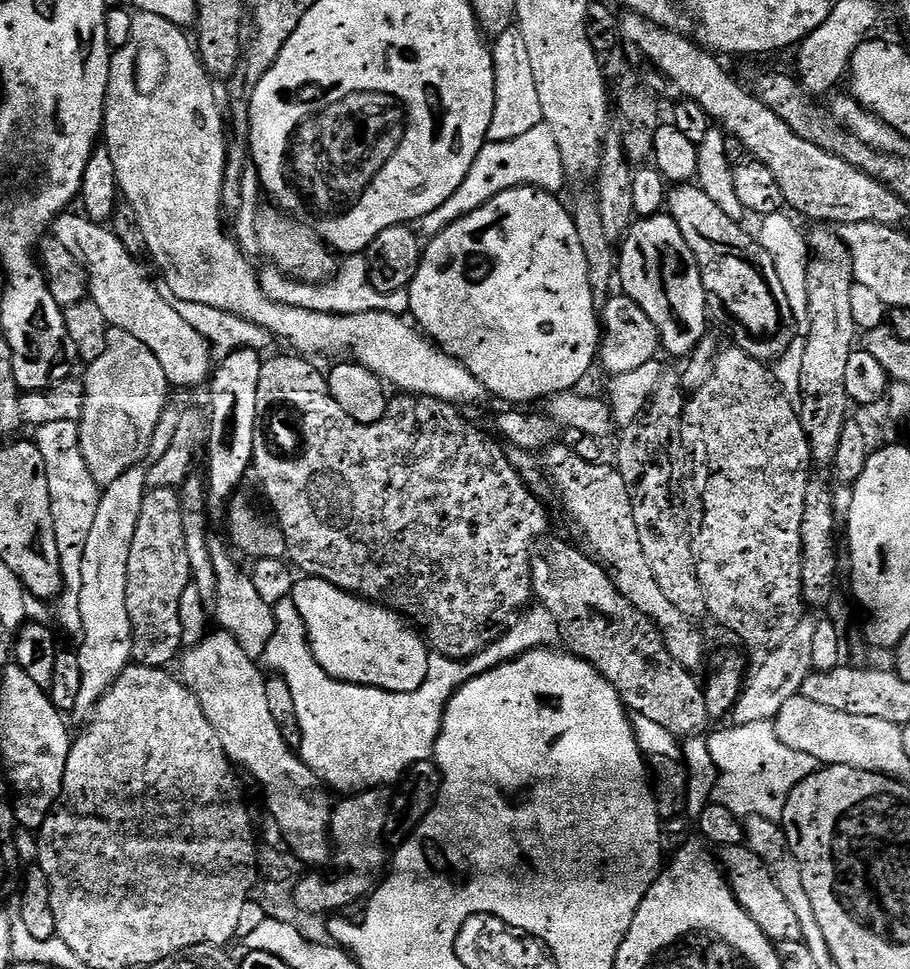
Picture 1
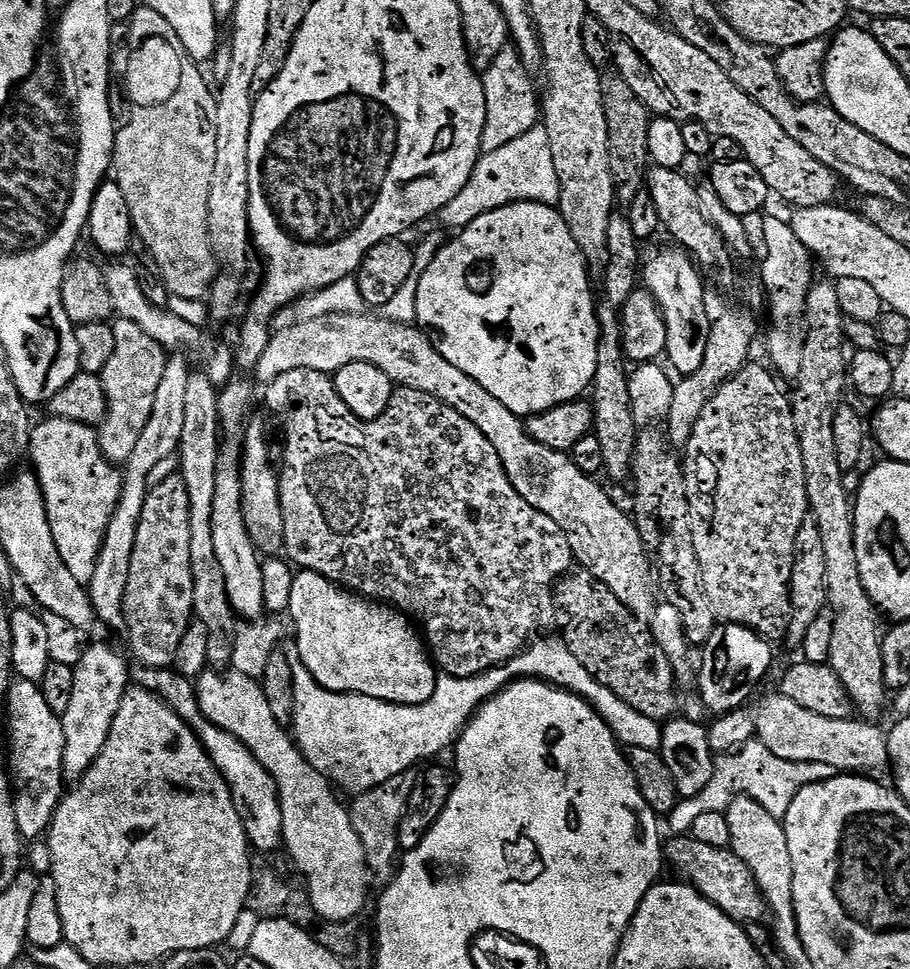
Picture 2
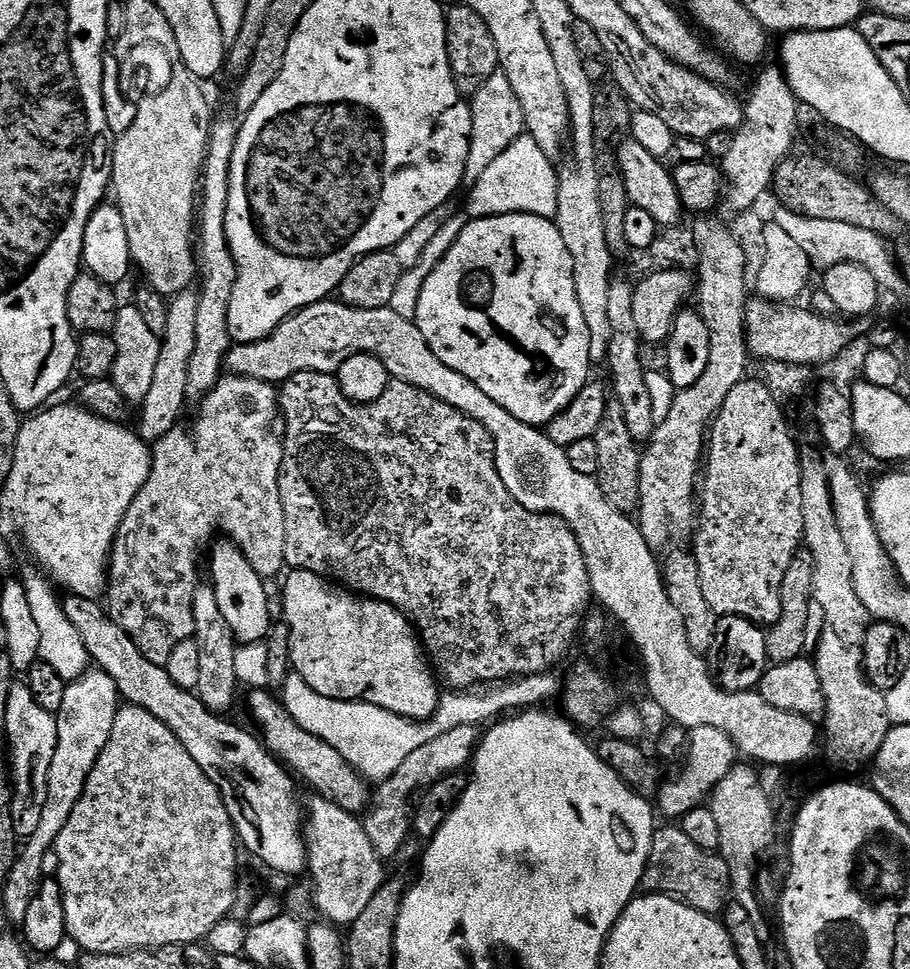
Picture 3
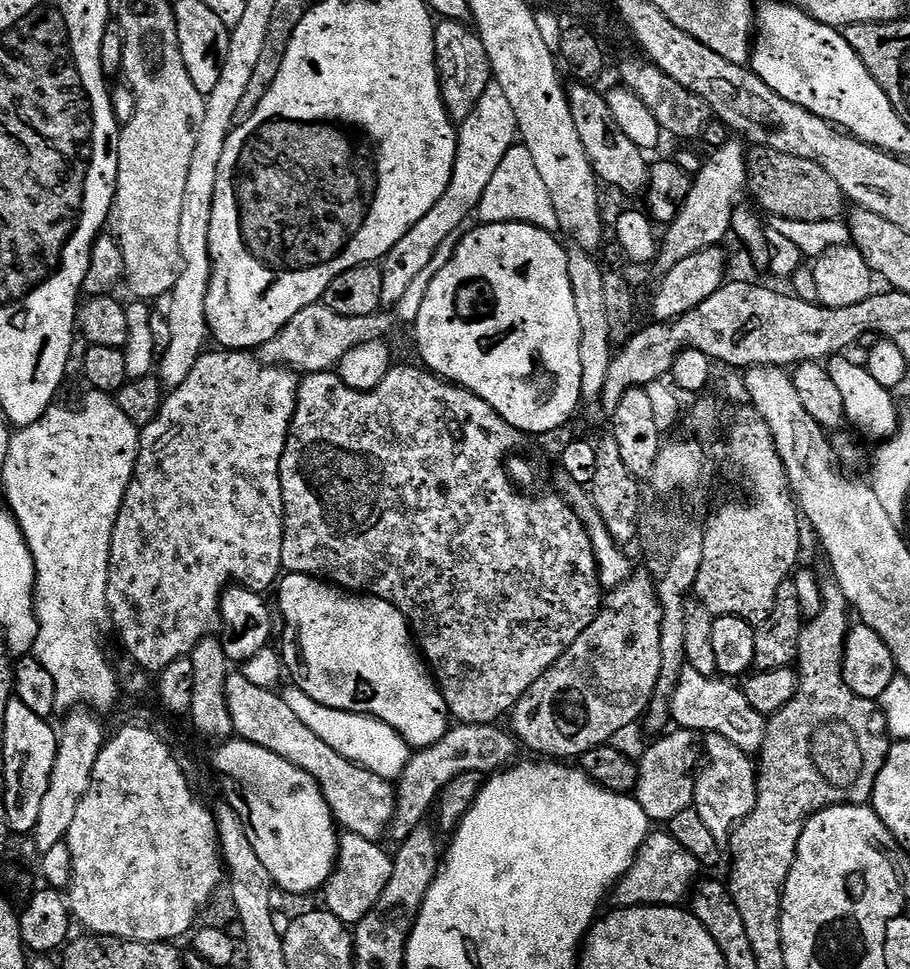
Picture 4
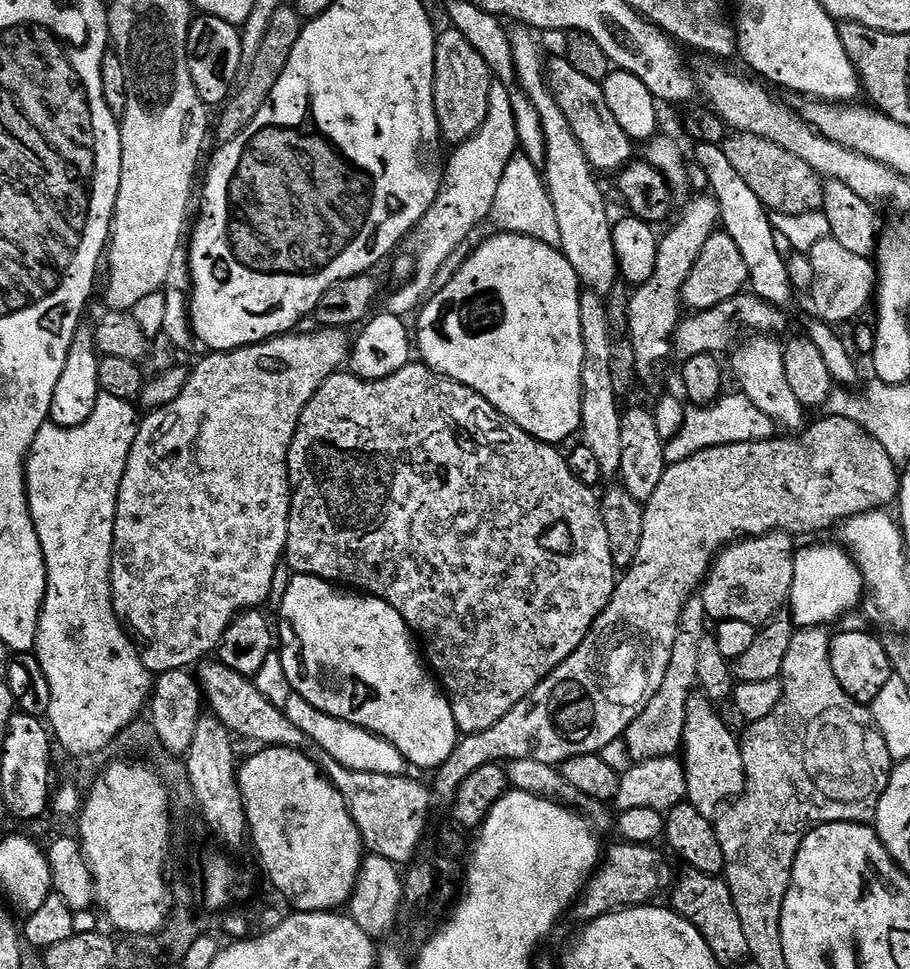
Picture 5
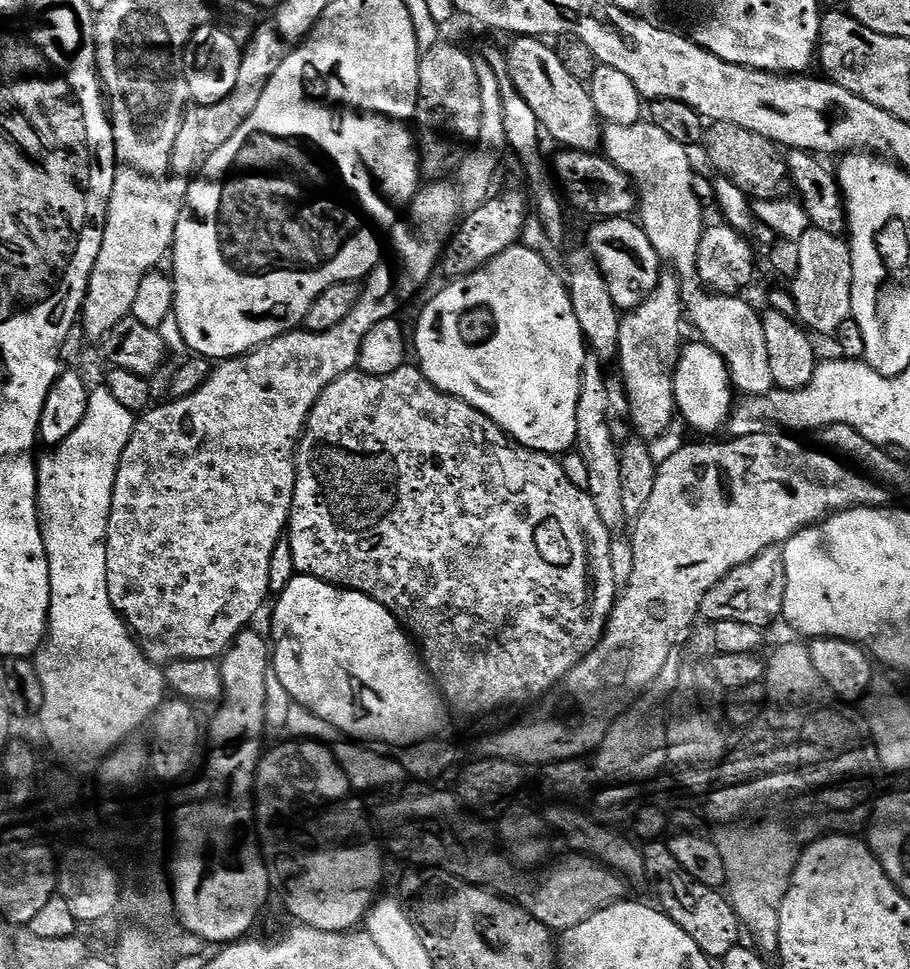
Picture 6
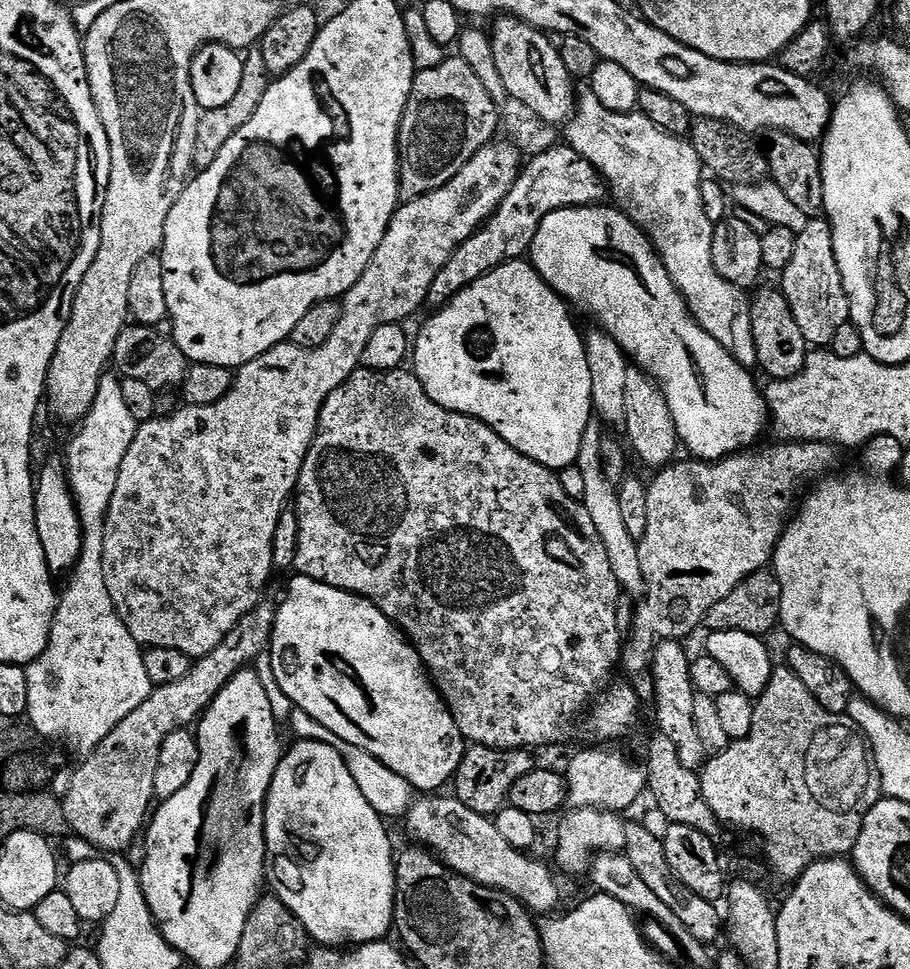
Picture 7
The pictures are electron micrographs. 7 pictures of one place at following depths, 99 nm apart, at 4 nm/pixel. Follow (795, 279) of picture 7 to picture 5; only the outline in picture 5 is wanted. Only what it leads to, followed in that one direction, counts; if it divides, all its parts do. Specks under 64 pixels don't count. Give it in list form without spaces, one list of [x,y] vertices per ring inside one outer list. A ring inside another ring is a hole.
[[[821,238],[811,250],[814,266],[814,282],[810,299],[816,307],[815,315],[831,326],[839,326],[843,320],[856,316],[864,307],[869,307],[878,282],[878,272],[873,261],[866,256],[846,250],[846,246],[831,238]]]

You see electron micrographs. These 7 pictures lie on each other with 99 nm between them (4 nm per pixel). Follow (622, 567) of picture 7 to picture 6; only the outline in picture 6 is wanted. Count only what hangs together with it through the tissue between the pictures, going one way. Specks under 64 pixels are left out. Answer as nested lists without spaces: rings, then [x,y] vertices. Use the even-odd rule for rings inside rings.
[[[590,346],[584,349],[582,374],[580,375],[580,398],[578,400],[578,430],[575,443],[582,458],[589,467],[590,498],[594,498],[594,506],[598,510],[598,518],[602,518],[609,530],[617,530],[626,524],[621,495],[620,451],[609,427],[609,395],[606,394],[606,370]]]

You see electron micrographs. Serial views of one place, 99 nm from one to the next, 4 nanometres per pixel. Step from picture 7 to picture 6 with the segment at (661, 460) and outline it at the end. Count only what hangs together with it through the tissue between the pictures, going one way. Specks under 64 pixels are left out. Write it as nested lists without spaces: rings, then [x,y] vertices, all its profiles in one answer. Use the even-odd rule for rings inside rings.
[[[675,271],[663,273],[658,286],[640,301],[639,306],[625,311],[620,322],[619,375],[623,376],[632,411],[632,431],[647,442],[660,439],[673,427],[678,416],[678,385],[676,370],[680,366],[680,319],[685,319],[684,300],[680,296],[680,278]]]

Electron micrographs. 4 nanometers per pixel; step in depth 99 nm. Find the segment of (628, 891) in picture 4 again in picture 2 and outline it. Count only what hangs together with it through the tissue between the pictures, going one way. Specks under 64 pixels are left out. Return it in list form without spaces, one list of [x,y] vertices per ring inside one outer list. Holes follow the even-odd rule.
[[[690,834],[673,836],[676,837],[669,844],[667,841],[663,845],[662,856],[667,867],[669,864],[680,875],[677,877],[681,881],[697,888],[707,900],[714,902],[714,906],[718,906],[718,910],[722,910],[722,914],[726,914],[741,926],[760,924],[763,916],[765,919],[766,905],[758,882],[750,866],[746,866],[746,862],[742,862],[742,858],[738,858],[738,854],[734,854],[731,847],[705,846]]]

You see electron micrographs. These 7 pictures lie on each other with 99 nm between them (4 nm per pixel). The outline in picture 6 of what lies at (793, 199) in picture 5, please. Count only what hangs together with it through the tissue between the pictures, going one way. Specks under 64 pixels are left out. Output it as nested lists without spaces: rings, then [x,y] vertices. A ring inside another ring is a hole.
[[[712,122],[707,125],[702,142],[708,147],[708,156],[717,168],[716,172],[732,180],[750,197],[756,200],[783,200],[793,195],[788,161],[773,140],[762,138],[762,134],[754,134],[754,130],[734,126],[734,122]]]

